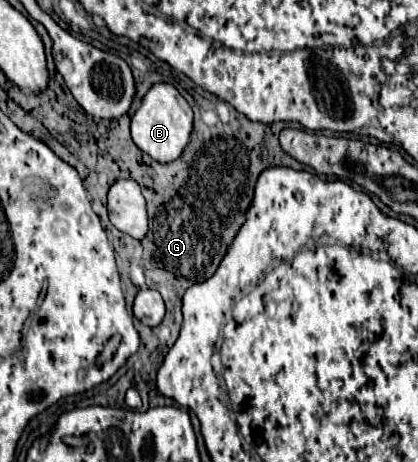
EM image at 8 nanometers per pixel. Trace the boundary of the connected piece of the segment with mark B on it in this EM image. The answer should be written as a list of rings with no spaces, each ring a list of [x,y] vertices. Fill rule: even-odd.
[[[155,84],[143,98],[141,108],[135,112],[131,120],[131,136],[137,148],[149,154],[153,160],[161,164],[169,164],[181,156],[185,144],[189,142],[193,130],[193,110],[189,102],[175,90],[171,84]]]

